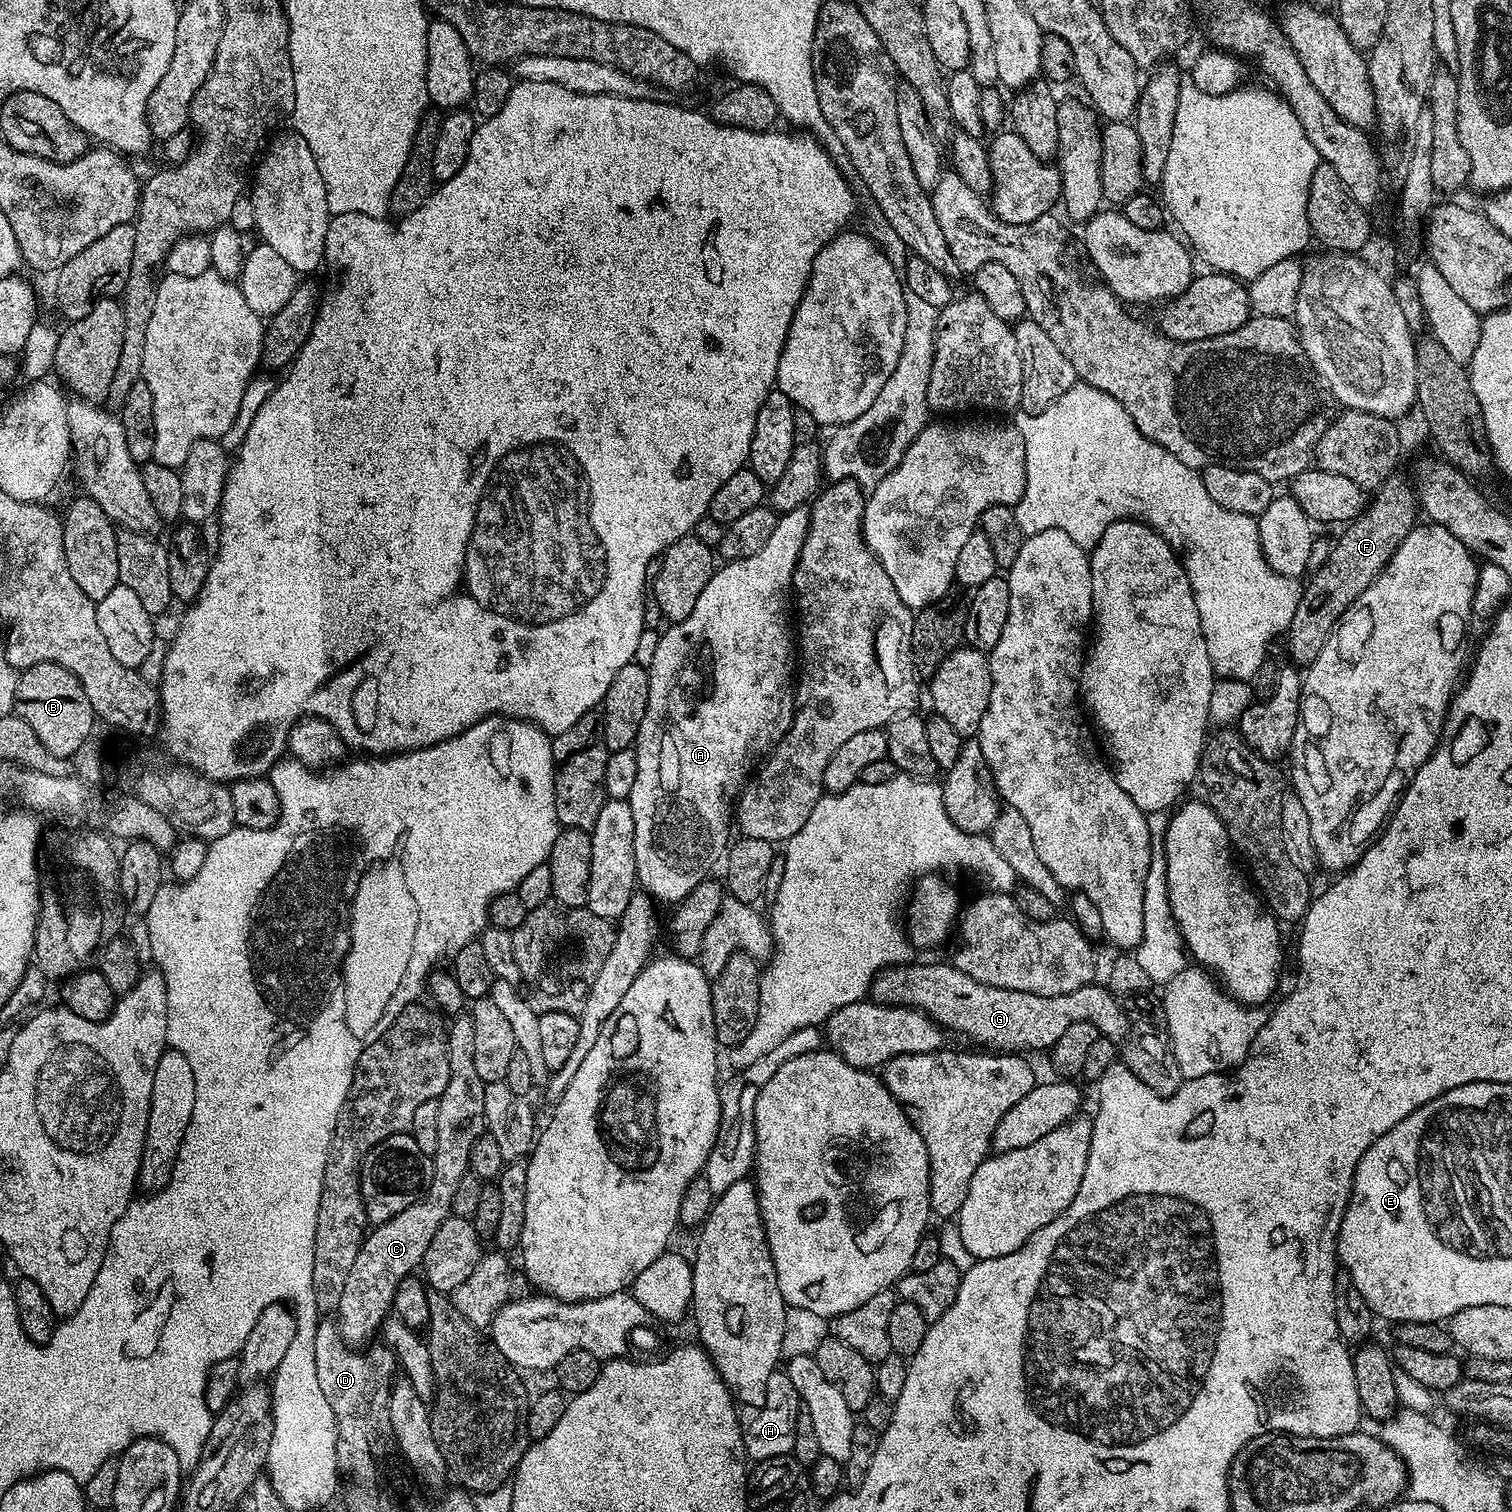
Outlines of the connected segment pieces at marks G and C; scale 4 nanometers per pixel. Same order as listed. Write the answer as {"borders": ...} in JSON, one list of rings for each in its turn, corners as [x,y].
{"borders":[[[[917,962],[906,963],[906,964],[897,964],[894,968],[885,968],[883,972],[879,972],[876,975],[876,980],[872,984],[872,990],[870,993],[871,999],[876,1001],[877,1004],[889,1004],[889,1005],[900,1005],[902,1007],[916,1008],[918,1011],[925,1012],[928,1016],[931,1016],[937,1024],[939,1024],[944,1030],[947,1030],[949,1033],[957,1032],[960,1036],[965,1036],[968,1040],[973,1040],[973,1045],[983,1046],[988,1050],[995,1050],[1000,1054],[1029,1054],[1028,1052],[1040,1052],[1043,1050],[1051,1050],[1055,1046],[1055,1043],[1058,1042],[1058,1038],[1065,1033],[1066,1028],[1074,1022],[1090,1022],[1091,1025],[1096,1026],[1099,1032],[1099,1035],[1105,1036],[1107,1039],[1110,1039],[1117,1046],[1123,1045],[1124,1040],[1128,1036],[1130,1031],[1130,1019],[1124,1013],[1124,1008],[1121,1001],[1115,996],[1111,990],[1109,990],[1103,983],[1093,982],[1082,986],[1078,990],[1070,990],[1070,994],[1065,996],[1039,996],[1038,994],[1026,994],[1022,990],[1006,990],[1005,988],[999,988],[998,986],[986,986],[982,982],[978,982],[970,974],[966,974],[962,970],[958,970],[950,962],[944,962],[944,964],[916,964]]],[[[468,1014],[453,1015],[451,1020],[446,1028],[450,1082],[446,1082],[446,1090],[438,1100],[438,1146],[436,1153],[430,1157],[428,1186],[413,1204],[402,1210],[402,1214],[394,1214],[394,1218],[375,1225],[365,1235],[358,1258],[354,1258],[354,1266],[346,1278],[346,1290],[342,1290],[338,1327],[340,1337],[353,1346],[367,1345],[373,1339],[371,1336],[383,1329],[398,1282],[413,1275],[423,1265],[426,1250],[430,1250],[430,1242],[434,1234],[438,1234],[438,1226],[452,1215],[454,1193],[458,1191],[462,1178],[469,1175],[470,1149],[486,1131],[485,1083],[478,1078],[478,1070],[474,1066],[474,1022]]]]}

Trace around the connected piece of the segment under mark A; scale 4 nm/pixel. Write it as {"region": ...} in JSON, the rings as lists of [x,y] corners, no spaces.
{"region":[[[807,507],[795,508],[789,512],[783,513],[777,519],[774,526],[774,534],[770,534],[770,542],[766,542],[766,546],[762,546],[762,550],[758,550],[758,554],[750,554],[750,558],[738,558],[737,560],[729,560],[721,563],[716,571],[712,573],[710,582],[706,582],[706,590],[702,590],[702,595],[698,598],[698,603],[694,606],[694,610],[690,610],[690,614],[685,620],[675,621],[671,626],[665,627],[660,632],[660,641],[658,642],[658,650],[654,650],[654,662],[650,662],[646,667],[648,677],[650,678],[650,698],[646,706],[646,714],[642,718],[642,726],[638,730],[638,738],[634,745],[636,757],[638,758],[638,782],[634,782],[634,790],[630,790],[628,795],[628,805],[630,810],[634,810],[634,858],[636,859],[636,879],[639,887],[647,892],[652,897],[653,901],[661,902],[660,900],[672,900],[671,902],[679,902],[686,898],[686,894],[690,894],[690,890],[694,890],[694,886],[698,886],[703,880],[709,879],[712,867],[716,863],[721,863],[722,857],[725,855],[726,849],[730,844],[730,835],[728,836],[728,824],[730,828],[730,813],[734,808],[734,801],[739,797],[746,781],[749,779],[750,773],[753,771],[754,763],[752,760],[759,761],[761,758],[767,757],[768,753],[776,747],[776,743],[788,733],[788,728],[792,725],[792,714],[794,711],[794,661],[797,659],[798,644],[794,639],[794,628],[788,625],[788,612],[790,608],[790,597],[793,595],[792,579],[794,578],[794,570],[796,563],[800,561],[800,551],[808,537],[808,527],[810,526],[810,511]]]}

